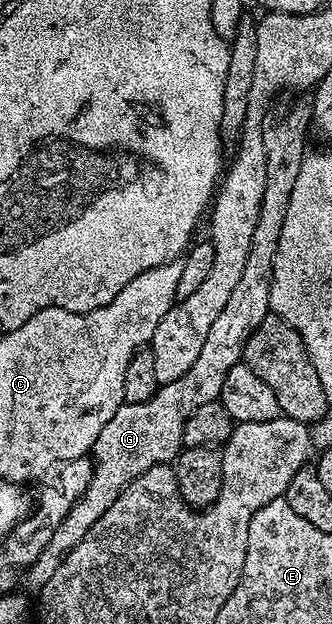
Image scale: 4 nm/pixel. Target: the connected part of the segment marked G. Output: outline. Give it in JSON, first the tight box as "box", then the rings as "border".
{"box":[26,102,312,588],"border":[[[295,102],[287,110],[287,115],[276,126],[268,125],[263,131],[263,155],[267,157],[265,168],[265,188],[261,196],[261,208],[257,216],[257,228],[253,228],[253,240],[249,244],[249,256],[245,260],[245,272],[237,288],[233,288],[233,296],[229,296],[225,308],[221,308],[221,316],[213,320],[213,328],[209,328],[209,336],[205,336],[205,345],[197,355],[197,360],[189,367],[189,372],[181,376],[181,380],[173,380],[160,385],[154,396],[144,402],[129,402],[117,408],[117,412],[101,428],[93,447],[94,470],[92,480],[83,497],[73,504],[72,510],[60,522],[60,526],[52,532],[52,539],[45,545],[44,551],[36,557],[34,563],[26,567],[27,582],[35,588],[41,588],[61,568],[63,559],[69,551],[109,512],[109,504],[113,504],[116,494],[130,484],[134,478],[149,472],[149,468],[174,463],[180,450],[184,449],[183,433],[185,424],[201,404],[209,404],[218,399],[221,388],[225,384],[225,376],[229,376],[229,368],[233,368],[242,359],[243,349],[249,336],[269,316],[271,310],[271,273],[275,263],[275,255],[279,252],[281,240],[281,224],[285,224],[285,212],[289,208],[289,200],[293,196],[293,184],[297,184],[297,172],[301,172],[301,164],[305,157],[307,146],[307,126],[312,125],[311,102]]]}

